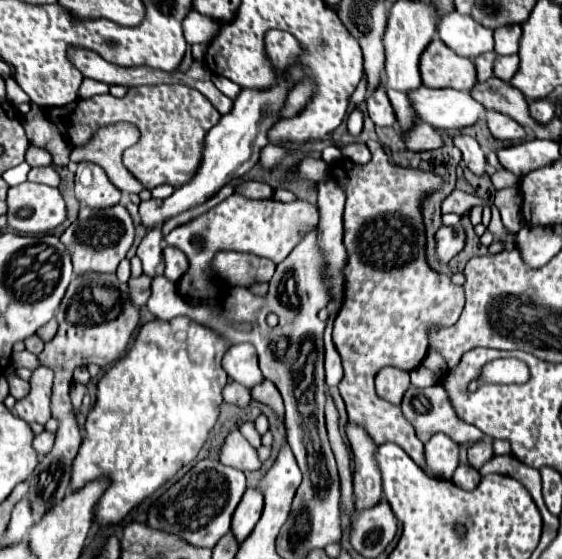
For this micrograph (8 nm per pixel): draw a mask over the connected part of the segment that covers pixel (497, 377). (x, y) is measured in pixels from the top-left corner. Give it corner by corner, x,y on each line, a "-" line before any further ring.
496,359
488,363
482,369
482,375
476,381
471,381
468,385
468,391
474,392
478,388
478,383
514,383
522,385
530,379
530,369
524,361
520,359

